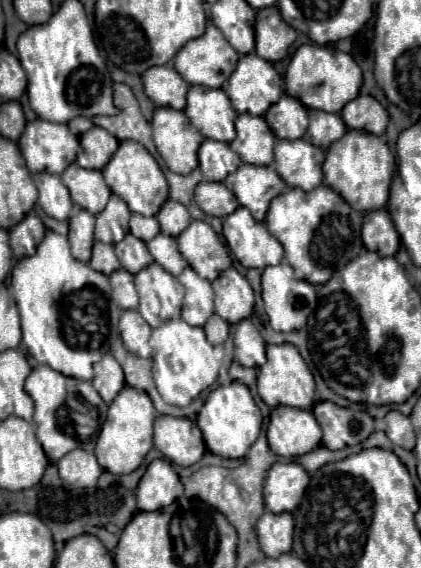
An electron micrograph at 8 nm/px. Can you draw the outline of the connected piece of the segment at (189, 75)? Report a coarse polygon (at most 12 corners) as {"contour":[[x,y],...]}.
{"contour":[[214,24],[174,56],[188,84],[222,88],[240,54]]}

